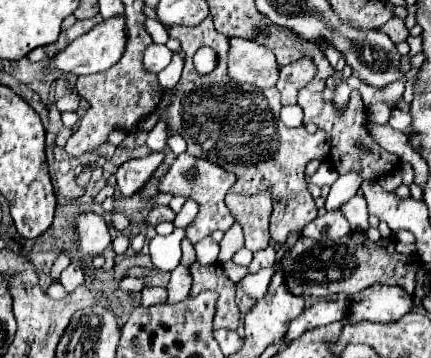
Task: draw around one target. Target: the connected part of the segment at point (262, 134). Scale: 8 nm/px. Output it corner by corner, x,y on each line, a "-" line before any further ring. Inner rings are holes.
207,16
197,26
191,26
191,28
173,26
173,28
169,28
169,32
205,32
205,46
217,50
219,64
211,74
201,76
201,74
195,72
193,62
189,62
185,58
185,68
183,68
183,76
181,76
181,84
185,84
185,88
175,88
177,96
173,96
169,106
159,108
159,114
167,114
167,126
173,132
177,132
185,138
187,152
191,156
205,158
209,162
221,164
221,168
235,168
235,174
237,174
239,180
233,186
233,190
229,190
229,192
237,192
237,194
245,194
245,196
259,194
259,192
265,192
265,190
271,192
271,202
273,202
271,238
277,240
279,246
283,246
289,232
301,230
305,224
309,224
317,216
317,206
315,206
315,200
311,198
311,194
307,190
303,172
305,172
305,164
310,160
318,159
321,162
326,162
327,159
331,159
331,136
325,130
317,130
315,134
309,134
305,128
287,128
279,118
281,102
279,102
279,92
277,90
259,90
259,88
253,88
249,84
239,84
239,82
231,80
227,76
229,38
221,36
215,30
211,16

